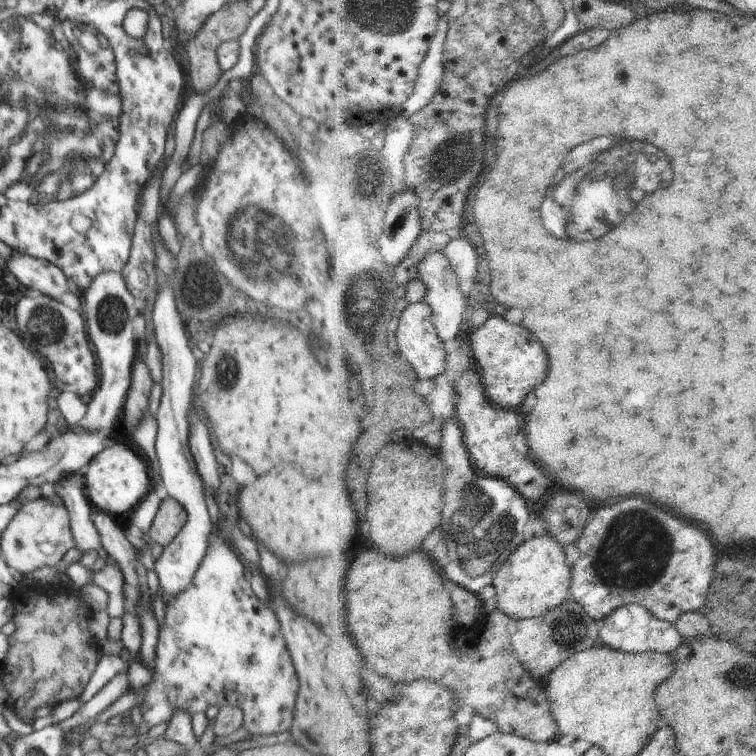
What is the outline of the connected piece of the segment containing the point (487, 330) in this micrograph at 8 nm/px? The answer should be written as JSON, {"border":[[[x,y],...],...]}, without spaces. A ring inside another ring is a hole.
{"border":[[[496,315],[480,330],[476,330],[467,349],[471,361],[478,364],[484,382],[488,385],[488,396],[496,406],[503,409],[512,409],[522,404],[550,376],[550,354],[540,338],[528,328],[512,324],[505,316]]]}

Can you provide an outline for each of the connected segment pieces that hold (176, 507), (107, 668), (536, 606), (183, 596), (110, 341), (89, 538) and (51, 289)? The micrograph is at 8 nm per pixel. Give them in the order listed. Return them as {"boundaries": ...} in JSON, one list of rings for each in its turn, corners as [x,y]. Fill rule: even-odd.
{"boundaries":[[[[164,496],[152,522],[148,538],[166,547],[187,524],[187,513],[185,509],[171,497]]],[[[101,654],[86,689],[79,697],[81,702],[84,704],[90,701],[94,695],[100,692],[118,673],[127,673],[127,669],[126,661],[123,661],[122,657]]],[[[552,530],[523,544],[496,576],[499,609],[520,620],[548,615],[567,602],[571,598],[574,573],[566,562],[568,554],[564,547]]],[[[214,522],[208,553],[192,583],[174,599],[168,600],[164,624],[159,628],[153,678],[146,686],[145,702],[136,715],[150,728],[168,723],[180,709],[192,716],[196,712],[205,712],[210,705],[218,708],[234,705],[240,708],[243,726],[252,735],[272,735],[290,730],[298,678],[275,613],[256,597],[250,582],[244,577],[243,564],[230,550],[229,544]]],[[[104,272],[81,294],[82,308],[86,317],[85,328],[94,344],[97,363],[98,388],[86,399],[84,418],[68,429],[74,431],[110,432],[122,417],[123,407],[131,384],[131,369],[136,360],[137,341],[134,338],[134,318],[139,315],[134,306],[134,296],[126,289],[121,272]]],[[[74,474],[63,475],[54,484],[55,494],[64,502],[63,506],[70,514],[70,525],[75,547],[84,551],[101,551],[100,536],[93,524],[94,509],[80,487],[72,482]]],[[[14,252],[8,262],[8,270],[27,289],[37,290],[52,299],[61,300],[65,292],[76,291],[60,268],[43,259]]]]}

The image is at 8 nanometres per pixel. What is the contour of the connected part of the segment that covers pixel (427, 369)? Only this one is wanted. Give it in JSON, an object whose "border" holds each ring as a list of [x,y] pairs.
{"border":[[[426,301],[409,304],[400,315],[400,325],[396,332],[398,346],[401,354],[404,354],[417,373],[418,378],[430,380],[440,376],[448,368],[448,354],[450,347],[444,342],[442,336],[438,336],[436,330],[435,312]]]}

